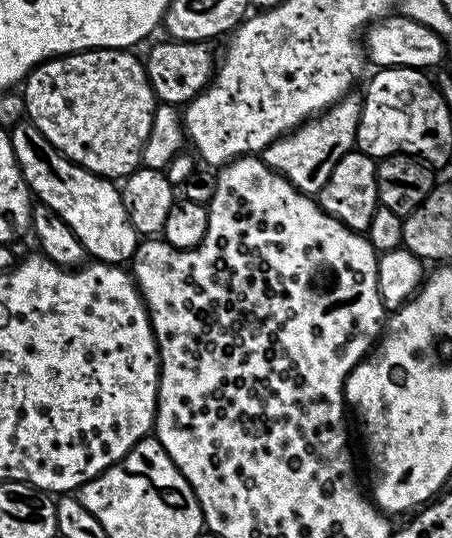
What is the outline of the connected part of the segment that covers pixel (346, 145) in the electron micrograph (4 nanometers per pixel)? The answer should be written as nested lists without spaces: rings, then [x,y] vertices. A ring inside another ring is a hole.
[[[357,92],[347,93],[329,109],[324,109],[317,119],[302,125],[264,148],[261,159],[274,172],[281,173],[298,192],[319,193],[325,186],[329,169],[356,145],[356,130],[361,108],[362,95]]]

